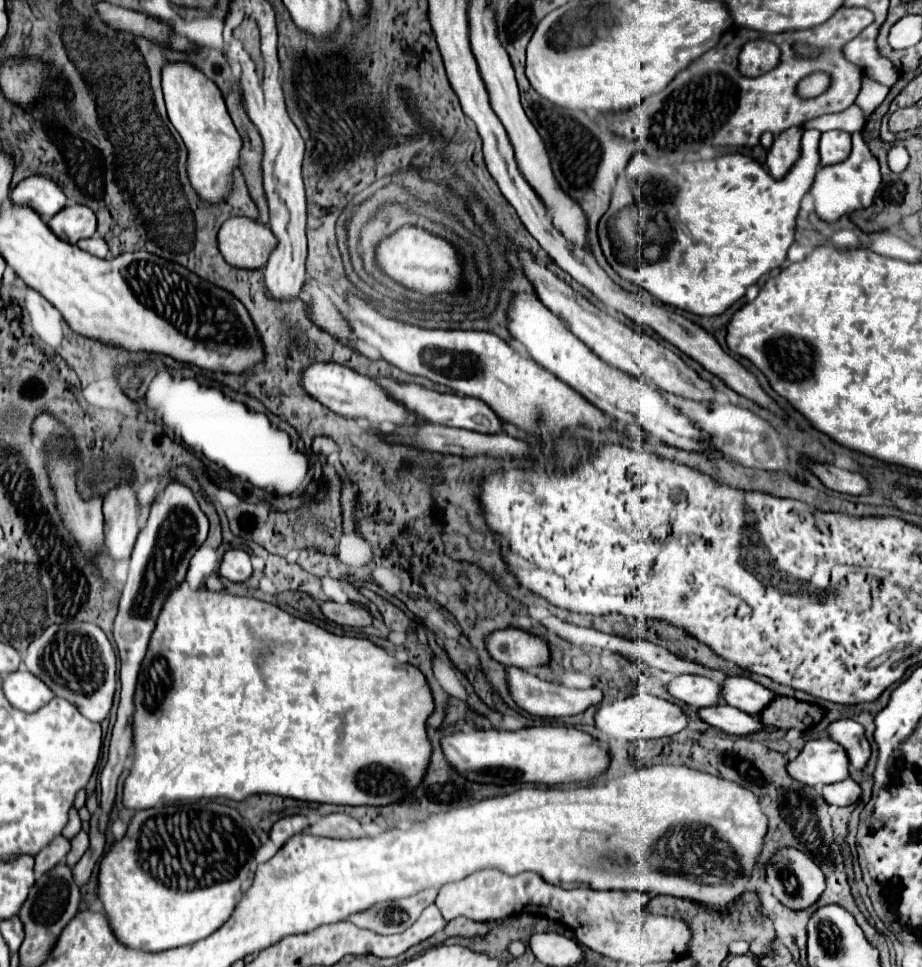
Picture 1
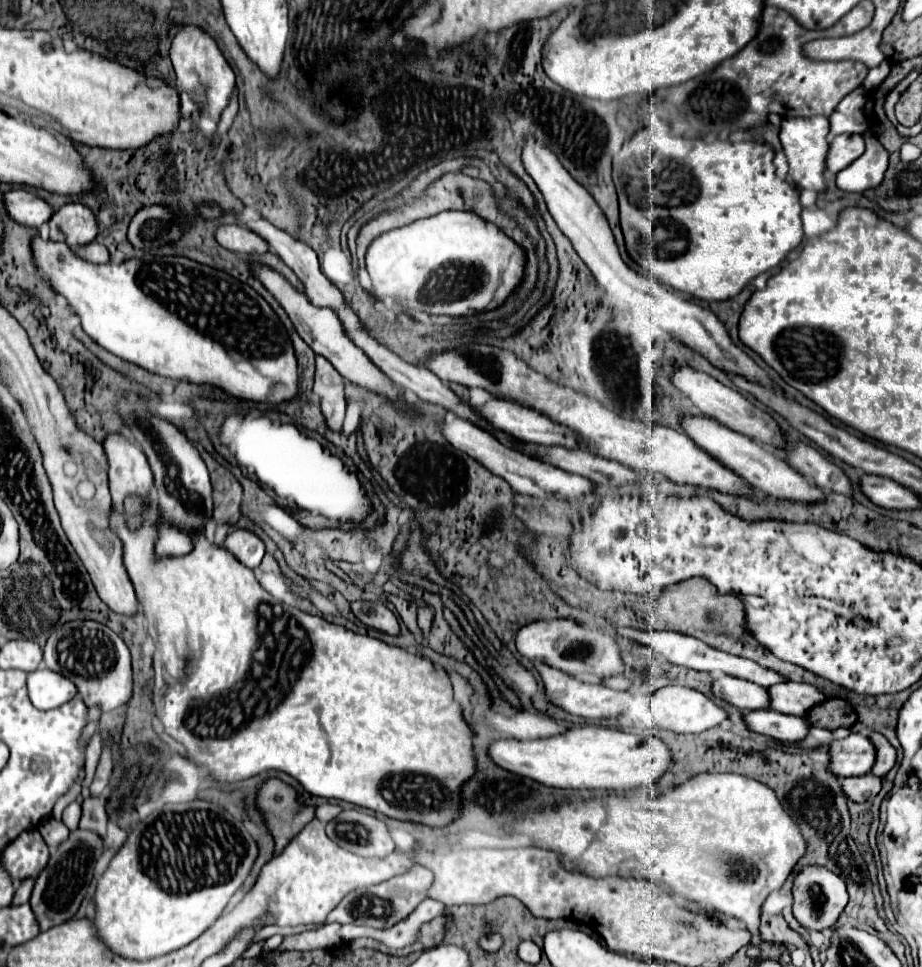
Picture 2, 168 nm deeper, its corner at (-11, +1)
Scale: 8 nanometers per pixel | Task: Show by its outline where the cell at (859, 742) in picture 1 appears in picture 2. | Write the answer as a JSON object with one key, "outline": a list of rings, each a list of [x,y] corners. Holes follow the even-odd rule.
{"outline":[[[871,732],[871,734],[867,734],[869,736],[869,740],[873,742],[873,746],[875,746],[875,764],[873,764],[873,768],[871,768],[871,774],[875,774],[875,776],[885,776],[891,768],[893,768],[893,764],[895,764],[895,758],[897,758],[897,754],[895,754],[895,748],[887,742],[887,738],[883,736],[883,734],[877,734],[877,732]]]}

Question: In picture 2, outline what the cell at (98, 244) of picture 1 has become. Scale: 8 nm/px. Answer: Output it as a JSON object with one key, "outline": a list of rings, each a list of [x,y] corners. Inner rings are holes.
{"outline":[[[91,242],[87,246],[81,246],[77,248],[77,254],[95,264],[105,264],[109,260],[109,250],[101,242]]]}

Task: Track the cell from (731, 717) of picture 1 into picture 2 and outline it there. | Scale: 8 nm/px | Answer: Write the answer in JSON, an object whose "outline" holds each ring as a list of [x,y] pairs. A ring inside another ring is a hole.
{"outline":[[[751,710],[743,712],[743,722],[747,728],[755,734],[771,736],[775,740],[783,742],[799,742],[809,732],[807,718],[799,716],[787,716],[773,710]]]}

